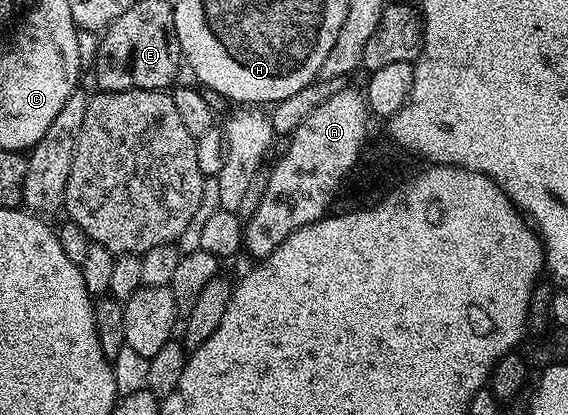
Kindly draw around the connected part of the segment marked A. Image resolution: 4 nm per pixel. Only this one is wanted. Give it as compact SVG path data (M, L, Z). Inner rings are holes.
M346 85L339 93L327 97L319 109L315 109L288 136L289 148L281 155L281 160L273 167L257 208L250 219L244 220L244 250L254 255L254 260L266 259L276 247L283 245L291 233L324 219L337 190L342 186L341 172L356 158L362 158L361 146L369 131L371 116L365 100L364 90ZM329 207L329 208L328 208Z

